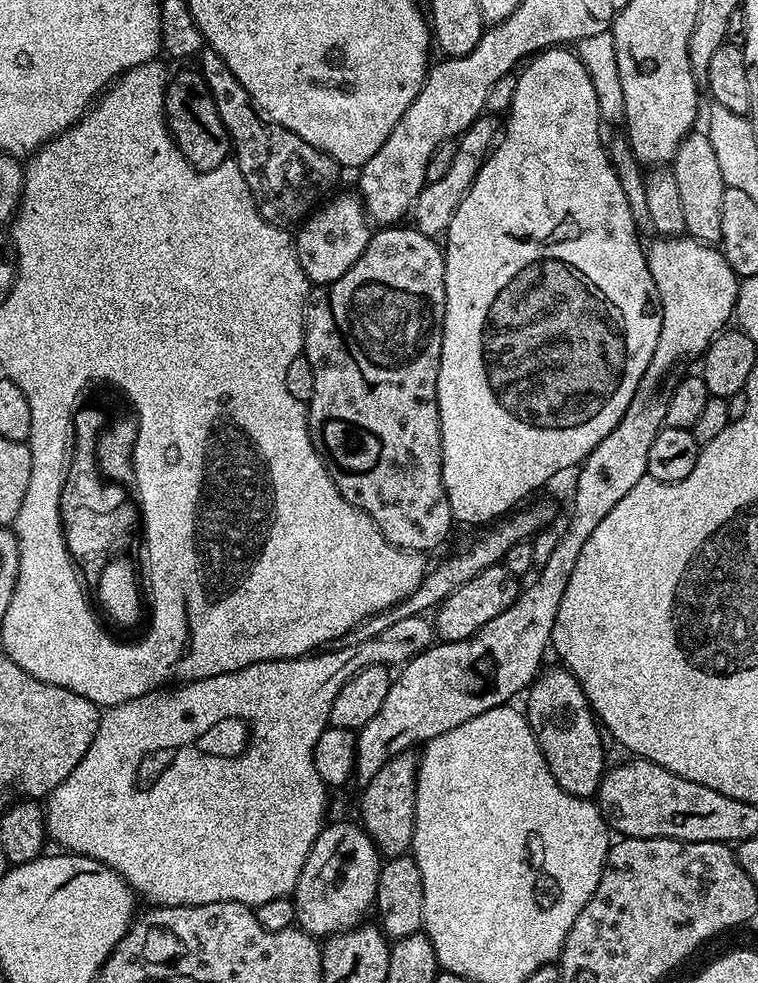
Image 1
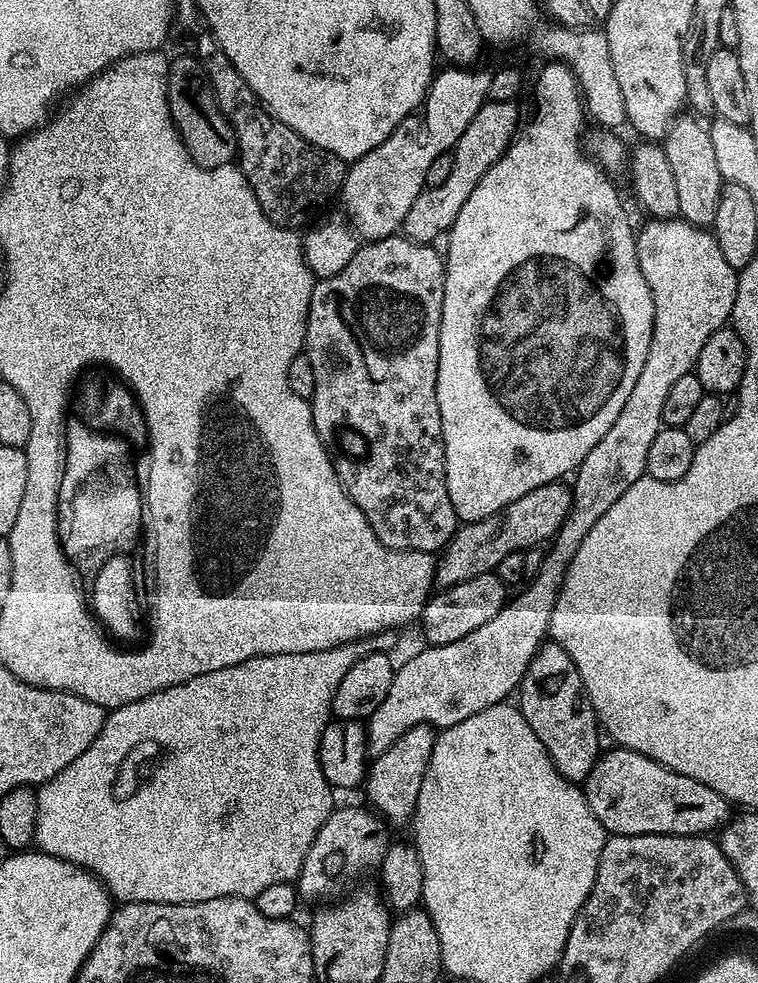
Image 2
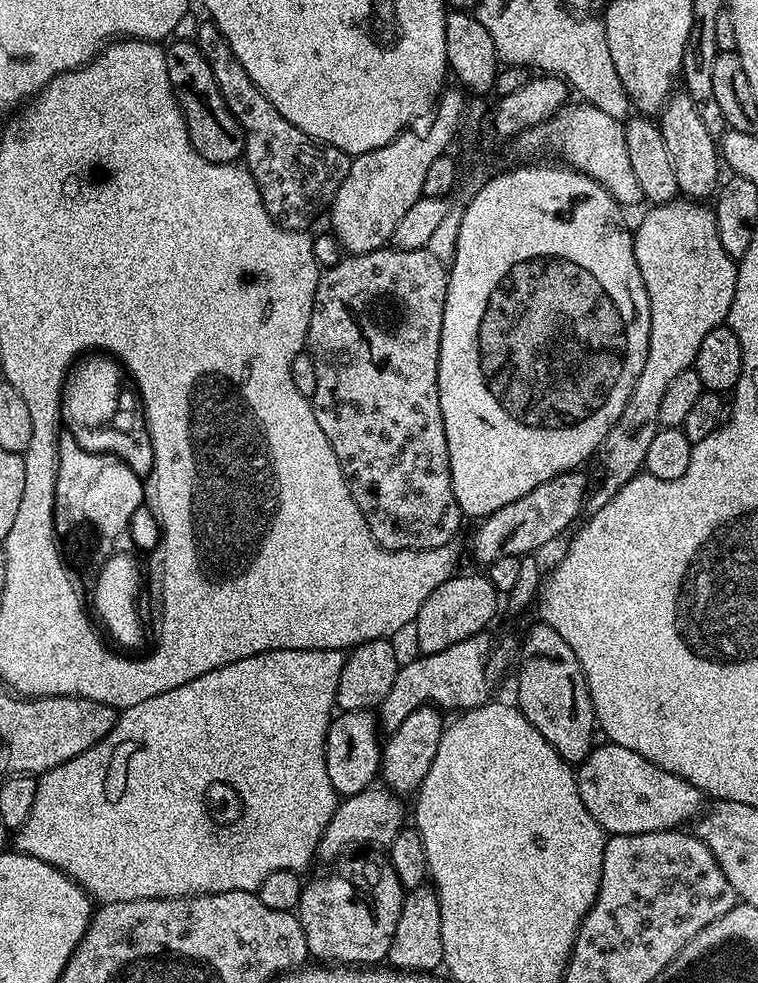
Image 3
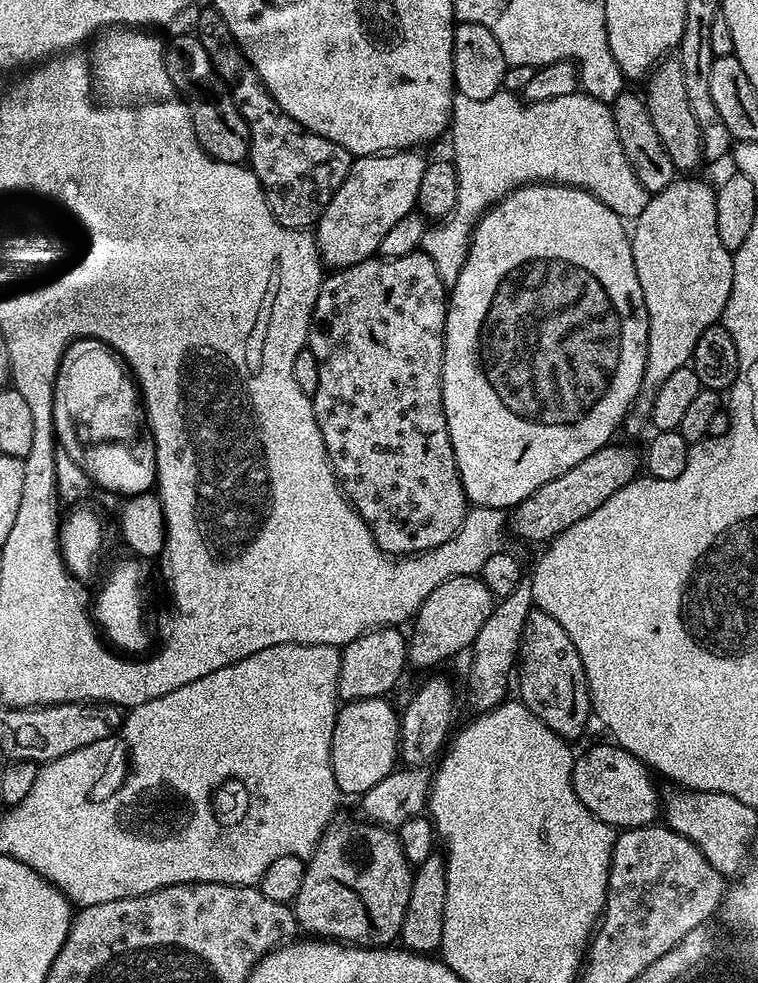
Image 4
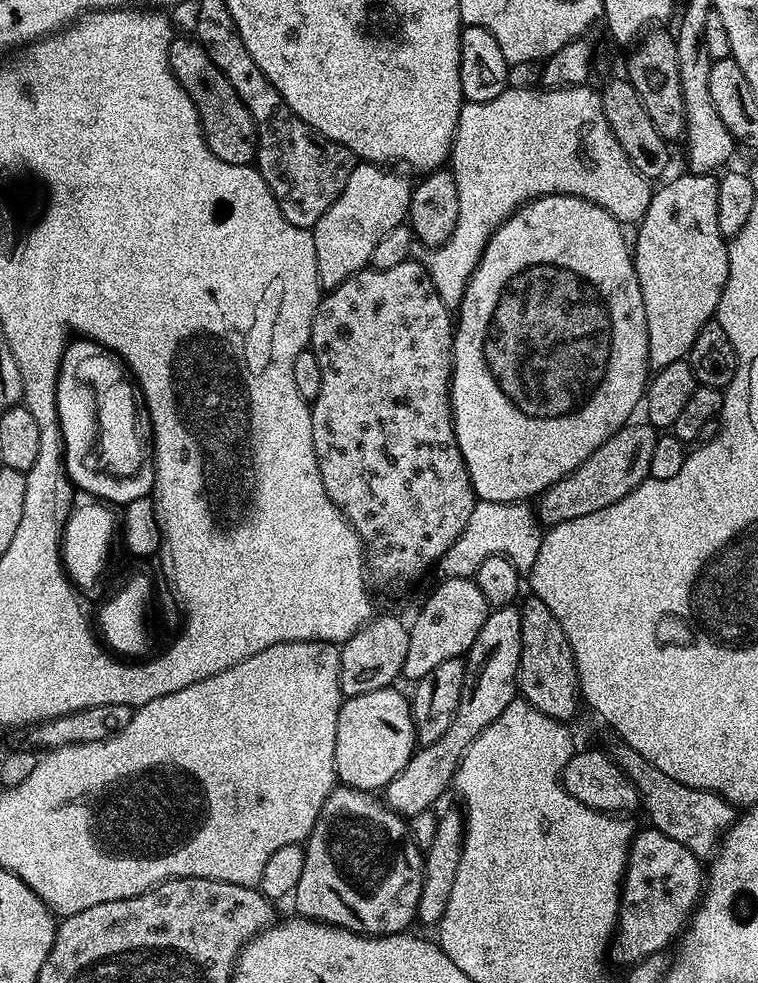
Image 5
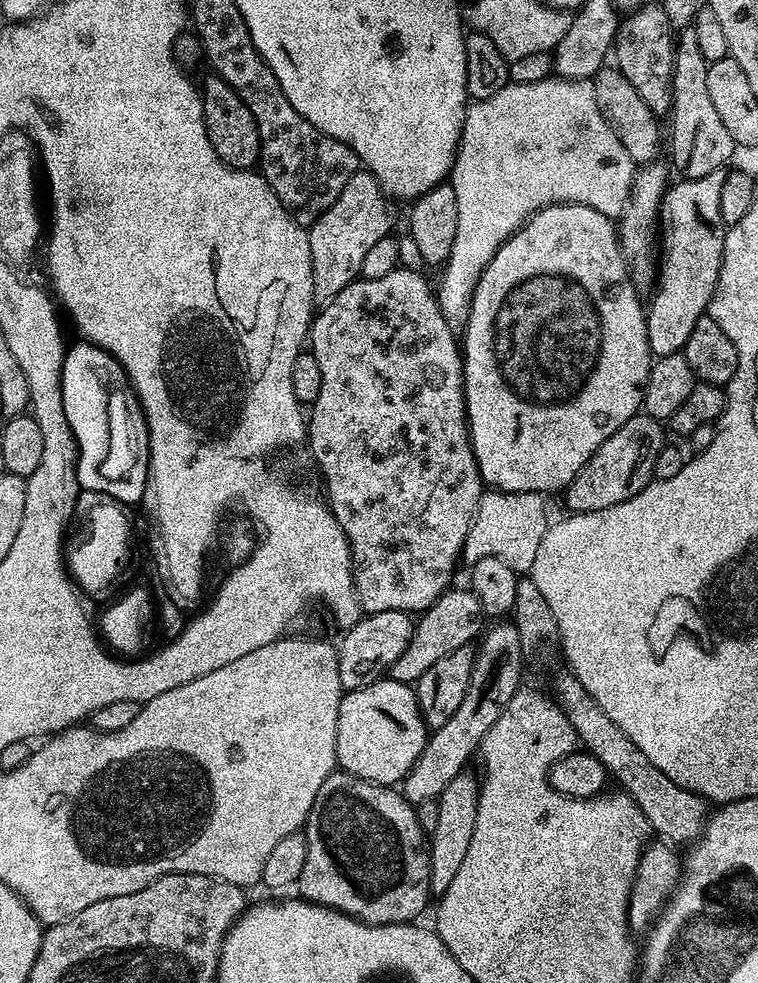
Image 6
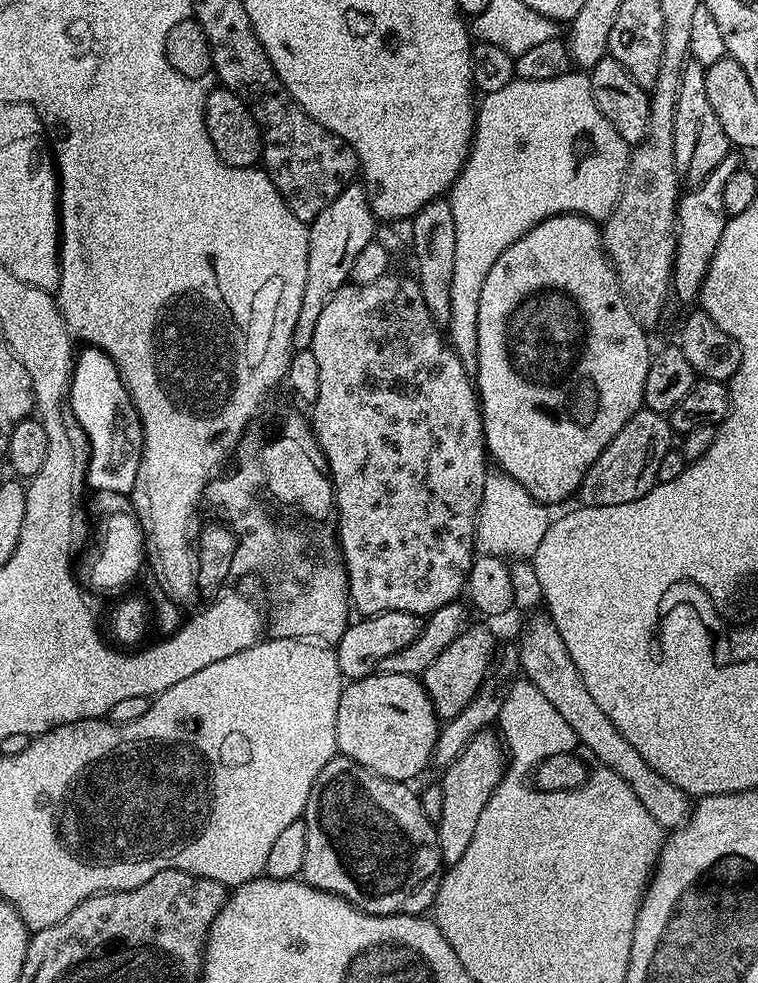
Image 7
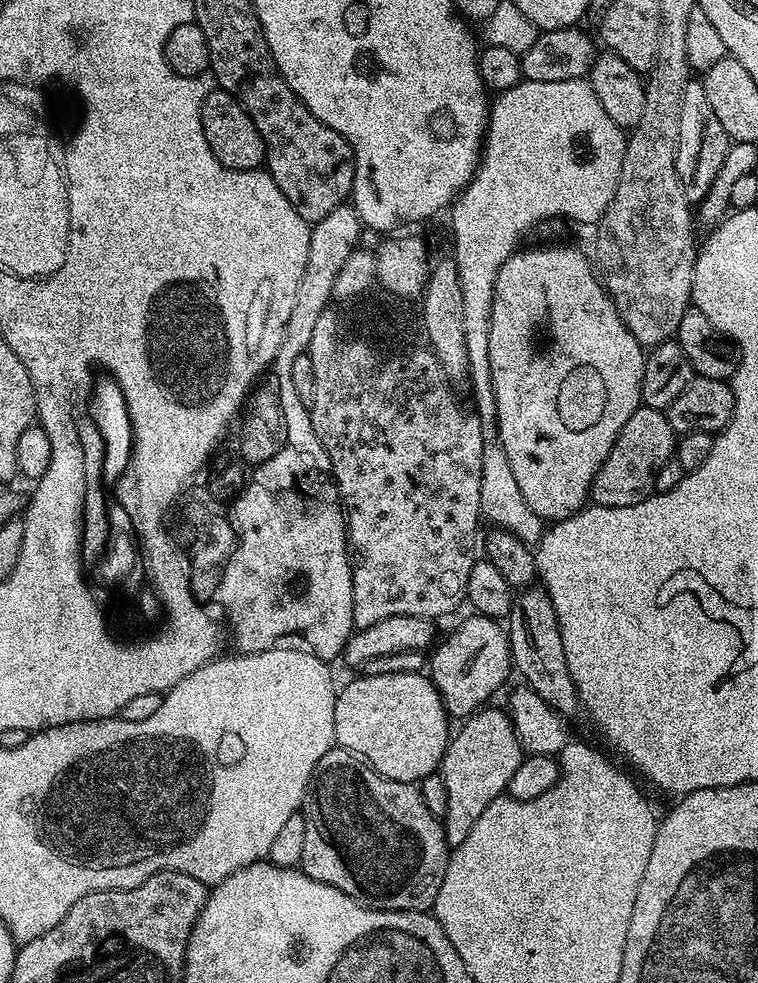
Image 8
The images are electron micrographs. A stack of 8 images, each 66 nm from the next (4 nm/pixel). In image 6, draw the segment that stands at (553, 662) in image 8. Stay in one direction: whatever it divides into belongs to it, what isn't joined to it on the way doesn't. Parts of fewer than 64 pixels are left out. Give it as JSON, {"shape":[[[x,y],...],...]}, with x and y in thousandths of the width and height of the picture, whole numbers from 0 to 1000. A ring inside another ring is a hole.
{"shape":[[[744,682],[735,686],[728,704],[734,718],[747,726],[752,739],[757,739],[760,752],[769,764],[789,771],[803,790],[818,797],[814,799],[828,807],[842,824],[852,828],[852,836],[858,836],[861,847],[892,861],[917,857],[934,837],[935,815],[894,800],[894,796],[884,796],[884,791],[879,791],[879,787],[873,787],[873,783],[868,783],[868,779],[863,779],[863,775],[858,775],[858,771],[852,771],[852,767],[847,767],[847,763],[842,763],[842,759],[836,759],[836,755],[831,755],[831,751],[826,751],[826,747],[815,743],[815,738],[805,734],[799,722],[794,722],[794,718],[789,718],[789,714],[778,710],[773,698],[763,694],[755,683]]]}

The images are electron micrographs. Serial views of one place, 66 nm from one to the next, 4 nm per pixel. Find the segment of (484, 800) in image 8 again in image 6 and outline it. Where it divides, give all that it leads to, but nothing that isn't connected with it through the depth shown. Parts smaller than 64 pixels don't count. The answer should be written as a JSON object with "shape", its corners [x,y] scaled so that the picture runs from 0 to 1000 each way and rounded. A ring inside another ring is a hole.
{"shape":[[[621,784],[607,785],[583,804],[578,811],[578,836],[567,847],[565,872],[567,873],[567,908],[571,913],[584,911],[588,905],[594,905],[594,897],[599,897],[609,877],[615,874],[615,865],[620,865],[620,852],[625,852],[625,832],[631,832],[631,812],[633,811],[633,799],[629,790],[621,789]]]}

